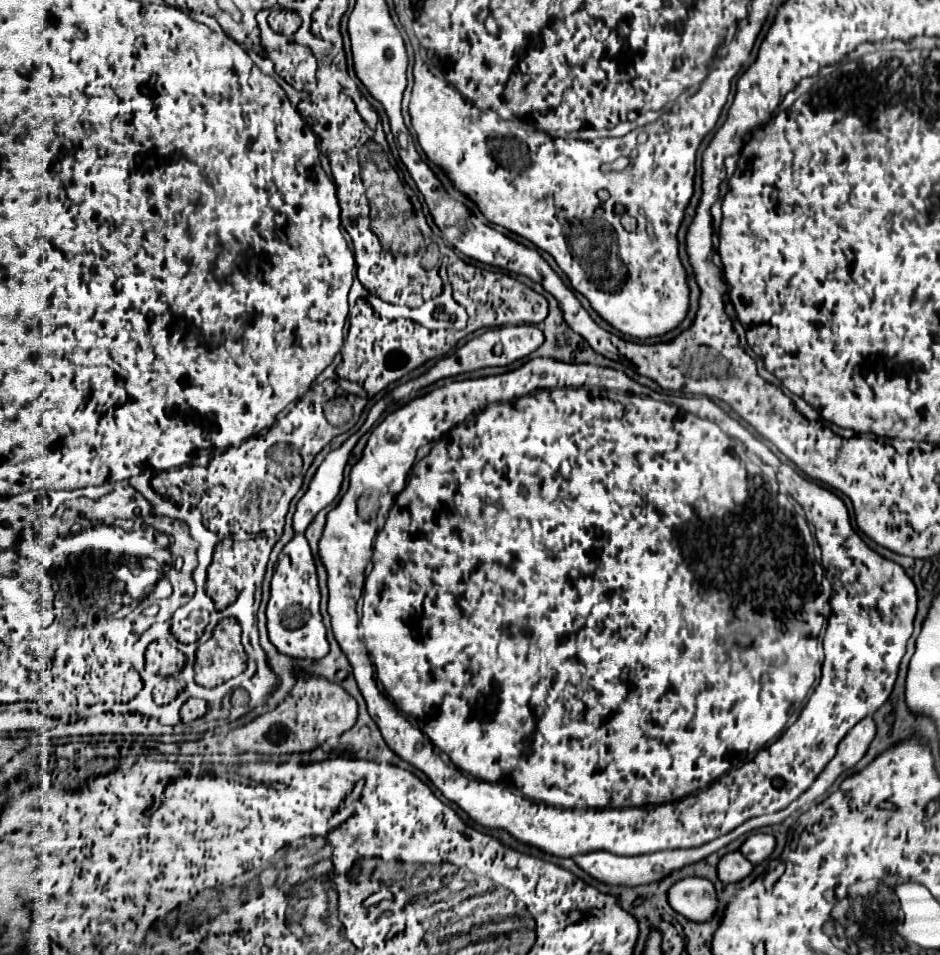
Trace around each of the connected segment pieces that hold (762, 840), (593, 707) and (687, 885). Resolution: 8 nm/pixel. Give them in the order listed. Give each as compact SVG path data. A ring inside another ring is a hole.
M753 834L741 846L741 852L753 864L761 864L763 860L771 858L775 846L777 846L777 840L773 836L769 836L769 834Z
M533 358L533 360L529 360L529 362L525 362L525 364L523 364L523 366L521 366L521 368L517 368L517 370L515 370L515 372L505 372L505 374L499 374L499 376L487 376L487 378L469 378L469 380L457 380L457 382L451 382L451 384L445 384L445 386L441 386L441 388L435 388L435 390L433 390L433 392L429 392L429 394L425 394L425 396L419 396L419 398L415 398L415 400L411 400L411 402L409 402L409 404L405 404L405 406L403 406L403 408L399 408L399 410L395 410L395 412L393 412L393 414L389 414L389 416L387 416L387 418L385 418L385 420L383 420L383 422L381 422L381 424L379 424L379 426L377 426L377 428L375 428L375 430L373 430L373 432L371 432L371 438L369 438L369 442L367 442L367 444L375 444L375 448L369 448L369 452L365 452L365 450L363 450L363 456L361 456L361 460L359 460L359 462L357 462L357 464L355 464L355 466L353 466L353 468L351 468L351 484L349 484L349 490L347 490L347 492L345 492L345 496L343 496L343 498L341 498L341 500L339 500L339 504L337 504L337 506L335 506L335 508L333 508L333 510L331 510L331 512L329 512L329 514L327 514L327 522L325 522L325 532L323 532L323 536L321 536L321 540L319 540L319 558L321 558L321 562L323 562L323 566L325 566L325 570L327 570L327 588L329 588L329 616L331 616L331 628L333 628L333 634L335 634L335 640L337 640L337 642L339 642L339 646L341 646L341 650L343 650L343 652L345 652L345 656L347 656L347 658L349 658L349 662L351 662L351 666L353 666L353 676L355 676L355 680L357 680L357 684L359 684L359 690L361 690L361 694L363 694L363 698L365 698L365 702L367 702L367 710L369 710L369 716L371 716L371 718L373 718L373 720L375 720L375 724L377 724L377 726L379 726L379 730L381 730L381 734L383 734L383 738L385 738L385 742L387 742L387 746L389 746L389 748L391 748L391 750L393 750L393 752L395 752L395 754L397 754L397 756L399 756L399 758L403 758L403 760L405 760L405 762L409 762L409 764L411 764L411 766L415 766L415 768L417 768L417 770L421 770L421 772L425 772L425 774L427 774L427 778L429 778L429 780L431 780L431 782L433 782L433 784L435 784L435 788L439 788L439 790L441 790L441 792L443 792L443 796L445 796L445 798L447 798L447 800L451 800L451 802L455 802L455 804L459 804L459 806L461 806L461 808L463 808L463 810L465 810L465 812L467 812L467 814L469 814L469 816L471 816L471 818L473 818L473 820L475 820L475 822L479 822L479 824L481 824L481 826L485 826L485 828L493 828L493 830L505 830L505 832L509 832L509 834L511 834L511 836L513 836L513 838L515 838L515 840L519 840L519 842L521 842L521 844L529 844L529 846L533 846L533 848L539 848L539 850L541 850L541 852L547 852L547 854L551 854L551 856L557 856L557 858L575 858L575 856L579 856L579 854L585 854L585 852L599 852L599 850L605 850L605 852L613 852L613 854L617 854L617 856L641 856L641 854L649 854L649 852L661 852L661 850L677 850L677 848L699 848L699 846L701 846L701 844L707 844L707 842L709 842L709 840L715 840L715 838L719 838L719 836L725 836L725 834L729 834L729 832L731 832L731 830L733 830L733 828L737 828L737 826L741 826L741 824L743 824L743 822L745 822L745 820L751 820L751 818L755 818L755 816L763 816L763 814L773 814L773 812L779 812L779 810L783 810L783 808L787 808L787 806L789 806L789 804L791 804L791 802L793 802L793 800L797 800L797 798L799 798L799 796L801 796L801 794L803 794L803 792L805 792L805 790L807 790L807 788L809 788L809 786L811 786L811 784L813 784L813 780L815 780L815 778L817 778L817 776L819 776L819 774L821 774L821 772L823 772L823 768L825 768L825 764L829 764L829 760L831 760L831 758L833 758L833 756L835 756L835 752L837 752L837 744L839 744L839 742L841 742L841 740L843 740L843 738L845 738L845 736L847 736L847 732L849 732L849 730L851 730L851 728L853 728L853 724L857 724L857 720L863 720L863 718L865 718L865 716L871 716L871 714L875 714L875 712L877 712L877 710L879 710L879 708L881 708L881 706L883 706L883 704L885 704L885 700L887 700L887 698L889 698L889 694L891 694L891 690L893 690L893 684L895 684L895 680L897 680L897 670L899 670L899 662L901 662L901 658L903 658L903 654L905 654L905 644L907 644L907 640L909 640L909 636L911 636L911 632L913 632L913 618L915 618L915 612L917 612L917 590L915 590L915 584L913 584L913 582L911 582L911 578L909 578L909 576L907 576L907 574L905 574L905 570L903 570L903 568L901 568L901 566L899 566L899 564L895 564L895 562L891 562L891 560L887 560L887 558L883 558L883 556L881 556L881 554L877 554L877 552L873 552L873 550L871 550L871 548L869 548L869 546L867 546L867 544L865 544L865 542L863 542L863 540L861 540L861 538L859 538L859 534L857 534L857 532L855 532L855 530L853 530L853 528L851 528L851 522L849 522L849 512L847 512L847 508L845 508L845 504L843 504L843 500L841 500L841 498L837 498L837 496L835 496L835 494L833 494L833 492L832 492L832 491L830 491L830 490L829 490L829 489L832 489L832 488L831 488L831 487L830 487L830 486L827 486L827 485L825 485L825 484L823 484L823 483L821 483L821 485L820 485L820 482L818 482L818 481L815 481L815 480L813 480L813 479L812 479L812 478L809 478L809 476L807 476L807 475L806 475L806 474L805 474L805 473L804 473L804 472L803 472L803 471L801 471L801 474L799 474L799 473L798 473L798 472L797 472L797 471L795 471L795 470L794 470L794 469L793 469L793 468L794 468L794 467L792 467L792 466L791 466L791 465L789 465L789 464L786 464L786 463L785 463L785 462L783 462L783 461L781 461L781 460L779 460L779 458L777 458L777 456L775 456L775 454L774 454L774 453L773 453L773 452L772 452L772 451L771 451L771 450L770 450L770 448L769 448L769 447L768 447L768 446L767 446L767 445L766 445L766 444L771 444L771 443L770 443L770 442L769 442L769 441L768 441L768 440L765 440L765 439L764 439L764 438L763 438L763 437L762 437L762 436L760 436L760 435L758 435L758 434L757 434L757 432L756 432L756 431L755 431L755 430L754 430L754 428L753 428L753 427L751 427L751 426L750 426L750 425L749 425L749 424L748 424L748 427L749 427L749 428L748 428L748 429L747 429L747 428L746 428L746 427L744 427L744 426L743 426L743 425L741 425L741 424L740 424L740 422L739 422L739 421L738 421L738 420L736 420L736 419L734 419L734 418L732 418L732 417L731 417L731 416L730 416L730 415L729 415L729 414L728 414L728 413L726 413L726 412L725 412L725 411L723 411L723 410L722 410L722 409L721 409L721 408L720 408L720 407L719 407L719 406L718 406L718 405L717 405L717 404L716 404L716 403L715 403L715 402L714 402L714 401L713 401L713 400L711 400L711 399L710 399L710 398L708 398L708 397L706 397L706 396L693 396L693 397L688 397L688 398L687 398L687 397L683 397L683 396L668 396L668 395L664 395L664 394L660 394L660 393L653 393L653 398L652 398L652 390L651 390L651 389L650 389L650 388L648 388L648 387L646 387L646 386L643 386L643 385L641 385L641 384L639 384L639 383L637 383L637 382L635 382L635 380L631 380L631 378L629 378L629 376L627 376L627 374L625 374L625 372L621 372L621 370L613 370L613 368L603 368L603 366L595 366L595 364L575 364L575 362L561 362L561 360L555 360L555 358ZM423 446L431 446L431 448L429 448L429 452L427 452L427 454L425 454L425 456L423 456L423 458L421 458L421 460L415 460L415 454L417 454L417 450L419 450L419 448L423 448ZM579 462L587 462L587 464L593 464L593 466L569 466L569 464L579 464ZM367 490L375 490L375 492L379 492L379 506L381 506L381 508L385 508L385 510L389 510L389 508L391 508L391 506L393 506L393 508L391 508L391 510L389 510L389 516L387 516L387 520L385 520L385 524L383 524L383 528L381 528L381 532L377 532L377 520L373 520L373 522L365 522L365 520L363 520L363 518L361 518L361 516L359 516L359 514L357 514L357 500L359 500L359 498L361 498L361 496L363 496L363 494L365 494L365 492L367 492ZM815 540L816 540L816 541L817 541L817 543L818 543L818 544L819 544L819 546L820 546L820 548L821 548L821 551L822 551L822 557L821 557L821 562L822 562L822 565L823 565L823 566L824 566L824 568L825 568L825 571L826 571L826 577L827 577L827 578L828 578L828 579L829 579L829 582L831 582L831 586L833 586L833 592L831 592L831 606L829 606L829 600L827 600L827 598L825 598L825 596L823 596L823 586L821 586L821 580L823 580L823 574L825 574L825 572L823 572L823 566L821 566L821 562L819 562L819 560L817 560L817 558L815 558ZM371 554L373 554L373 570L371 570L371 572L369 572L369 576L367 576L367 588L365 588L365 596L363 596L363 600L365 600L365 602L363 602L363 616L361 616L361 636L363 636L363 642L365 642L365 646L367 646L367 650L365 650L365 646L363 646L363 642L361 642L361 640L359 640L359 636L357 636L357 624L359 624L359 618L357 618L357 612L355 612L355 604L357 604L357 600L359 600L359 596L361 596L361 588L363 588L363 582L365 582L365 566L367 566L367 564L369 564L369 560L371 560ZM821 660L823 660L823 663L822 663L822 670L821 670L821 680L819 680L819 684L817 684L817 688L815 688L815 690L813 690L813 694L811 694L811 696L809 696L809 700L807 700L807 704L805 704L805 698L807 698L807 694L809 694L809 690L811 690L811 686L813 686L813 684L815 684L815 678L817 678L817 668L819 668L819 666L821 666ZM375 662L377 662L377 668L375 668L375 670L377 670L377 678L379 678L379 680L381 680L381 684L383 684L383 690L385 690L385 694L386 694L386 695L387 695L387 696L388 696L388 697L389 697L389 698L390 698L390 699L391 699L391 700L389 700L389 698L387 698L387 696L385 696L385 694L383 694L383 692L381 692L381 690L379 690L379 684L377 684L377 680L375 680L375 678L373 678L373 668L371 668L371 664L375 664ZM393 702L395 702L395 704L396 704L396 705L397 705L397 706L398 706L398 704L400 704L400 705L399 705L399 707L400 707L400 708L401 708L401 710L402 710L402 705L401 705L401 704L405 704L405 706L403 706L403 712L405 712L405 714L407 714L407 716L409 716L409 720L413 720L413 722L415 722L415 724L407 724L407 718L405 718L405 716L403 716L403 714L397 714L397 706L395 706L395 704L393 704Z
M683 878L669 890L669 904L693 922L707 922L715 916L719 900L707 878Z

